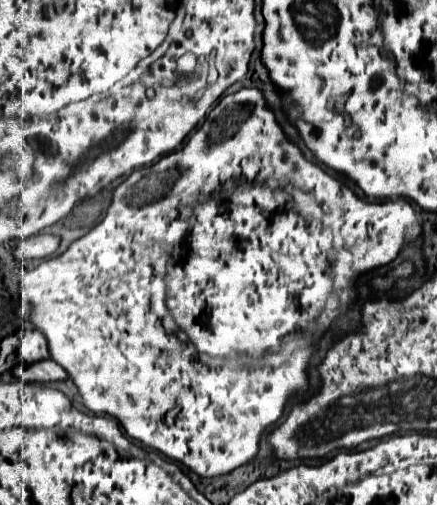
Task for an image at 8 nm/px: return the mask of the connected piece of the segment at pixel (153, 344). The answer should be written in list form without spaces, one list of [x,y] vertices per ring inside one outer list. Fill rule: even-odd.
[[[240,89],[238,93],[234,93],[234,95],[226,95],[226,97],[222,97],[220,101],[218,101],[218,105],[208,113],[208,117],[206,117],[206,121],[186,139],[186,143],[182,145],[182,149],[180,151],[172,151],[172,153],[168,153],[168,155],[164,155],[158,163],[154,163],[152,167],[144,167],[144,169],[138,169],[138,171],[134,171],[122,185],[118,185],[116,187],[116,191],[114,191],[114,197],[112,197],[112,205],[108,207],[108,213],[106,213],[106,217],[96,225],[96,227],[92,227],[84,237],[80,237],[80,239],[76,239],[62,255],[58,255],[58,257],[52,257],[52,259],[44,259],[38,267],[34,267],[34,269],[30,269],[30,271],[26,271],[24,275],[22,275],[22,279],[20,279],[20,283],[22,283],[22,297],[24,299],[28,299],[30,303],[32,303],[32,313],[30,313],[30,321],[36,325],[36,329],[40,329],[44,335],[46,335],[46,339],[48,339],[48,347],[50,347],[50,355],[52,355],[52,359],[62,367],[62,369],[66,369],[66,373],[68,373],[68,377],[74,381],[74,385],[78,387],[78,391],[80,391],[80,395],[82,395],[82,399],[84,399],[84,405],[90,409],[90,411],[94,411],[94,413],[108,413],[108,415],[112,415],[112,417],[116,417],[118,421],[120,421],[120,425],[126,429],[126,433],[132,437],[132,439],[136,439],[136,441],[140,441],[140,443],[144,443],[146,447],[150,447],[150,449],[156,449],[156,451],[160,451],[160,453],[164,453],[166,457],[170,457],[170,459],[174,459],[174,461],[178,461],[178,463],[182,463],[182,465],[186,465],[190,471],[194,471],[194,473],[198,473],[200,477],[216,477],[216,475],[224,475],[224,473],[230,473],[230,471],[234,471],[236,467],[240,467],[240,465],[244,465],[246,461],[250,461],[256,453],[258,453],[258,439],[260,439],[260,435],[264,433],[264,429],[268,429],[270,425],[274,425],[278,419],[280,419],[280,415],[282,415],[282,411],[284,411],[284,405],[286,405],[286,399],[290,397],[290,393],[294,393],[294,391],[304,391],[306,387],[308,387],[308,375],[306,375],[306,365],[308,365],[308,359],[310,359],[310,341],[312,341],[312,337],[314,335],[318,335],[320,331],[324,331],[326,327],[318,327],[320,323],[316,323],[316,317],[320,315],[320,311],[324,309],[324,301],[326,301],[325,311],[323,315],[320,317],[319,321],[327,321],[327,330],[333,324],[333,322],[339,318],[345,311],[346,305],[348,306],[350,301],[355,300],[356,296],[356,288],[354,286],[354,280],[364,271],[370,271],[370,269],[374,269],[374,267],[380,267],[380,265],[386,265],[386,263],[390,263],[390,261],[394,261],[396,259],[396,255],[398,255],[398,251],[402,249],[402,245],[406,243],[406,241],[416,241],[418,239],[418,235],[420,235],[420,223],[418,223],[418,219],[416,219],[416,215],[414,215],[414,209],[410,207],[410,203],[406,203],[406,201],[388,201],[388,203],[364,203],[362,199],[358,199],[348,187],[344,187],[344,184],[339,180],[335,179],[333,176],[324,173],[318,165],[314,165],[314,163],[310,163],[310,161],[306,161],[304,159],[304,155],[300,153],[300,149],[296,147],[296,145],[292,145],[288,139],[286,139],[286,135],[282,133],[282,129],[280,129],[280,125],[276,123],[276,119],[274,119],[274,113],[266,107],[266,101],[264,101],[264,97],[262,97],[262,93],[258,91],[258,89]],[[224,181],[238,181],[240,185],[234,189],[234,193],[224,193],[220,187],[220,183],[224,183]],[[274,187],[280,187],[280,189],[284,189],[284,191],[288,191],[289,195],[307,195],[306,199],[306,206],[302,209],[302,215],[306,215],[306,221],[304,221],[304,217],[300,215],[300,213],[290,213],[288,209],[284,209],[284,205],[286,205],[286,201],[288,201],[288,195],[286,193],[282,193],[282,191],[274,191]],[[321,216],[322,217],[336,217],[336,223],[338,229],[328,229],[326,227],[326,221],[318,221],[318,219],[312,219],[312,217]],[[164,248],[174,248],[174,253],[172,253],[172,257],[170,257],[170,261],[168,261],[168,277],[167,276],[167,260],[168,256]],[[270,353],[280,353],[280,355],[284,355],[284,359],[282,359],[282,365],[268,365],[268,361],[264,359],[264,355],[270,355]],[[198,355],[210,355],[210,357],[214,357],[214,359],[218,359],[218,361],[208,361],[208,363],[204,363],[204,361],[198,361],[196,357]],[[174,407],[180,407],[180,413],[176,415],[176,421],[174,421],[174,425],[172,427],[168,427],[166,425],[166,415],[168,415],[168,411],[172,411]]]

